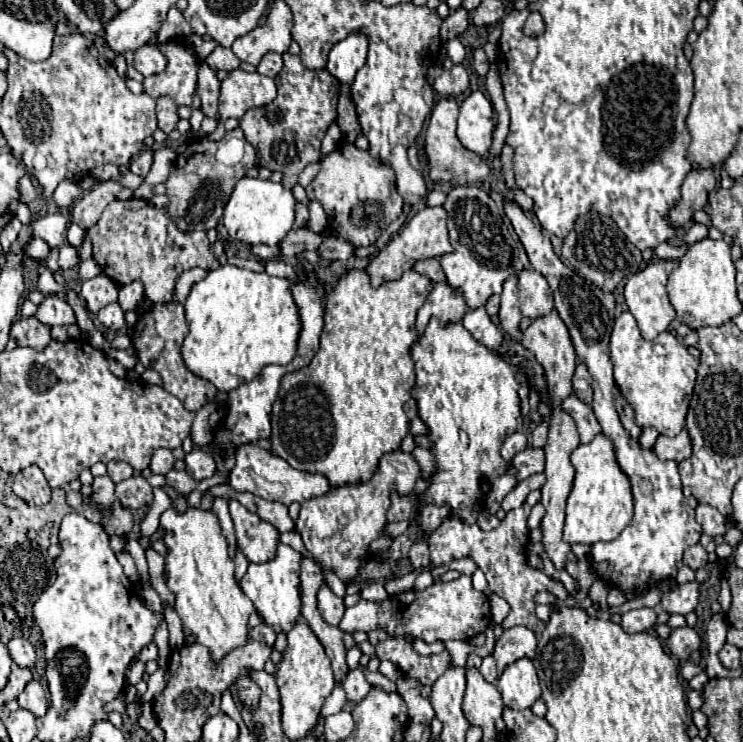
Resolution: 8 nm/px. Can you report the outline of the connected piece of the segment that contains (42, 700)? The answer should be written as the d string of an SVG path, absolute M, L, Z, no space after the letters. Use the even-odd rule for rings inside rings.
M31 680L25 686L25 690L23 690L23 694L19 696L17 702L19 702L21 708L33 712L35 716L43 716L47 712L47 696L45 696L43 686L37 680Z

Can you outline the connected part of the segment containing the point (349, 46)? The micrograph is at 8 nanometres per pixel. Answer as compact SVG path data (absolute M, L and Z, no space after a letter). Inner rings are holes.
M351 34L347 36L343 42L337 42L331 52L329 52L329 60L327 60L327 70L345 84L351 84L357 70L365 64L367 58L367 38L365 34Z

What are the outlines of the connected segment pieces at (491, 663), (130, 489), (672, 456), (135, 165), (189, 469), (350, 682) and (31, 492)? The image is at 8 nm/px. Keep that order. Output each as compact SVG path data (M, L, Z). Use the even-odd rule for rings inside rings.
M485 656L485 658L483 658L483 664L481 664L481 668L479 668L479 672L483 674L483 678L485 678L487 682L495 682L495 680L497 680L495 660L493 660L491 656Z
M133 476L129 480L119 482L115 486L115 494L117 494L119 502L129 510L137 510L137 508L149 506L153 502L153 488L143 476L137 476L137 478Z
M681 430L677 436L669 438L669 436L659 436L655 446L653 446L655 454L659 460L675 460L675 462L683 462L685 458L691 456L691 438L687 434L687 430Z
M145 150L131 160L131 172L145 177L151 168L151 162L153 162L153 154L151 154L151 150Z
M193 448L185 456L185 472L191 474L197 482L205 480L205 478L211 478L215 474L215 470L217 470L217 464L215 464L215 458L209 450Z
M355 668L355 670L349 670L349 674L343 682L343 688L345 688L347 700L357 704L367 696L367 692L371 690L371 684L365 680L365 674L359 668Z
M29 466L13 478L13 492L25 502L33 502L37 506L51 500L51 488L37 466Z

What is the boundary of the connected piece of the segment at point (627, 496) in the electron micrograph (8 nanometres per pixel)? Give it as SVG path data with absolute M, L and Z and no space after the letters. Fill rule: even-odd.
M597 434L589 444L581 444L571 454L575 480L567 498L567 518L563 540L567 544L595 544L599 540L615 540L631 522L633 498L629 478L615 460L613 444L607 436Z

